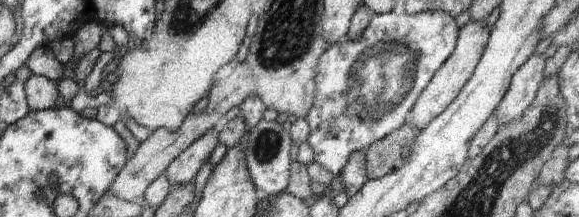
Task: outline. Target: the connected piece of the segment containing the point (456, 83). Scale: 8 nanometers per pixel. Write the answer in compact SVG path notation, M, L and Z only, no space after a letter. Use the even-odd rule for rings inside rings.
M486 19L480 21L469 20L464 26L460 27L456 46L451 57L435 72L435 75L429 81L427 87L419 94L415 105L410 111L408 120L413 127L421 129L427 127L433 119L441 115L441 112L449 107L450 103L453 103L454 99L457 99L457 96L465 87L466 81L471 79L474 69L485 51L490 31Z

